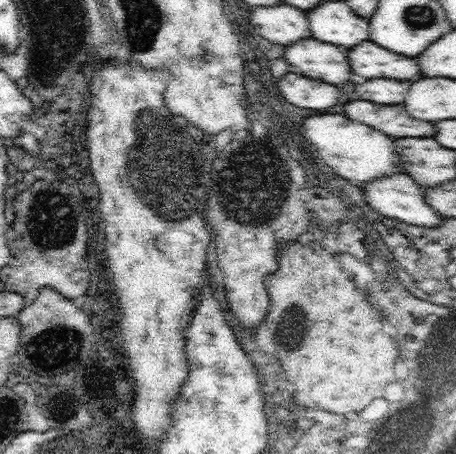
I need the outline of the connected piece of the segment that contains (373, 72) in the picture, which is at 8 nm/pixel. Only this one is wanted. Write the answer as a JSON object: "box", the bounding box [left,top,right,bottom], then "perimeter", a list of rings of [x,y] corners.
{"box":[349,41,421,81],"perimeter":[[[365,41],[359,47],[349,51],[349,61],[353,67],[353,73],[363,75],[367,79],[385,77],[385,79],[401,79],[409,81],[417,75],[421,75],[419,63],[415,57],[397,55],[393,51],[387,51],[373,41]]]}

